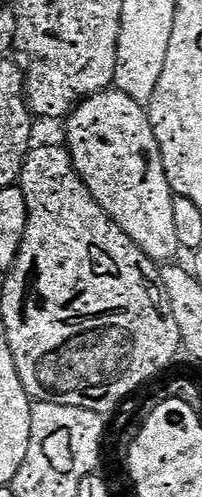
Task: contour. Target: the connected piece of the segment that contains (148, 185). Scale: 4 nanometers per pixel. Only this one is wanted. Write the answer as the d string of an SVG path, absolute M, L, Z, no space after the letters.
M106 89L81 100L68 116L69 128L65 131L64 142L73 157L73 164L87 189L95 197L95 201L105 212L118 223L136 243L140 251L150 259L162 261L169 259L179 251L177 242L177 226L173 212L173 187L167 181L167 173L163 169L163 157L159 149L159 141L153 132L148 110L136 103L127 92L118 89Z

